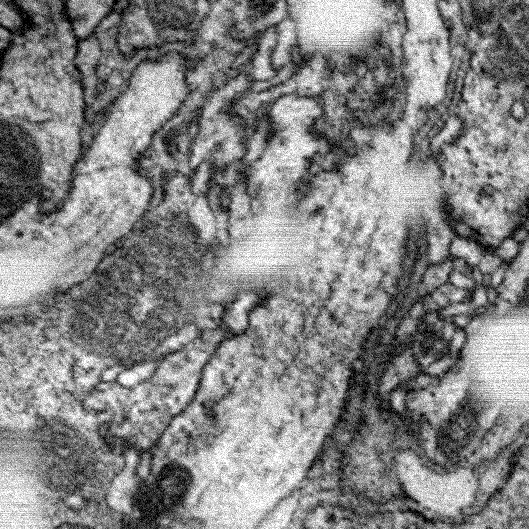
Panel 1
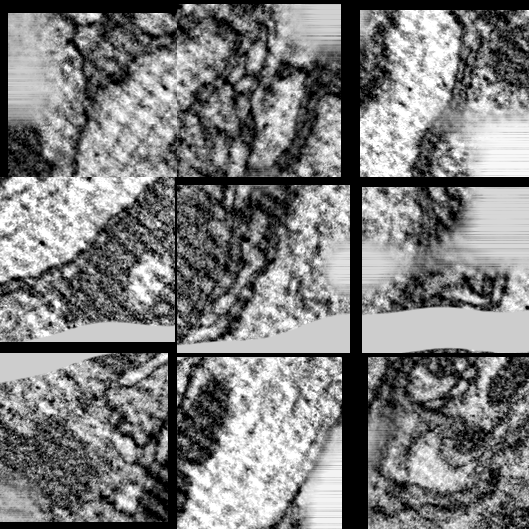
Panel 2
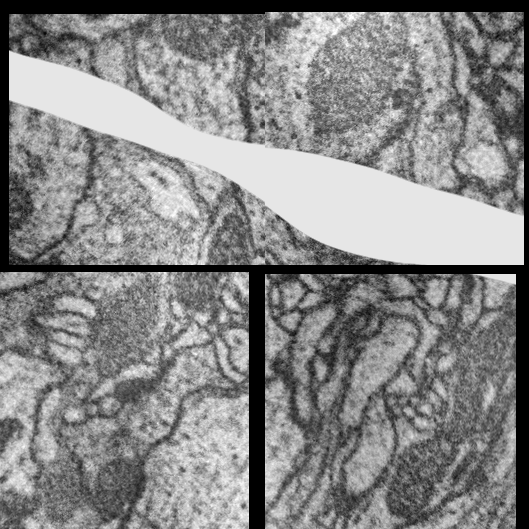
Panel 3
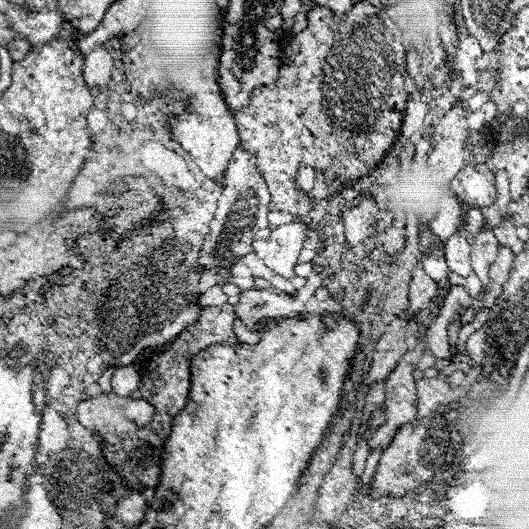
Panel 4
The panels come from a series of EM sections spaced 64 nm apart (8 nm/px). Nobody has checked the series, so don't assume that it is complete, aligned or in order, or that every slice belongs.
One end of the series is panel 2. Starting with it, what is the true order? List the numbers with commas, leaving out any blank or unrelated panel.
2, 1, 4, 3

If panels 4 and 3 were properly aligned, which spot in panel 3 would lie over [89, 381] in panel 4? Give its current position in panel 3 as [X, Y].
[75, 400]

